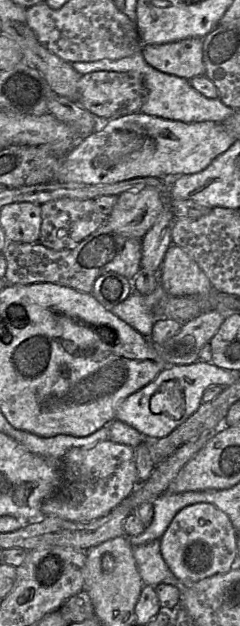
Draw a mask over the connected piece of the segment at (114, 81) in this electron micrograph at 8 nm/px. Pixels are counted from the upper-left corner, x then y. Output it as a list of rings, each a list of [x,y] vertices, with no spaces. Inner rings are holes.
[[[93,71],[82,75],[79,81],[78,104],[100,121],[139,112],[147,96],[148,90],[144,79],[137,72]]]

